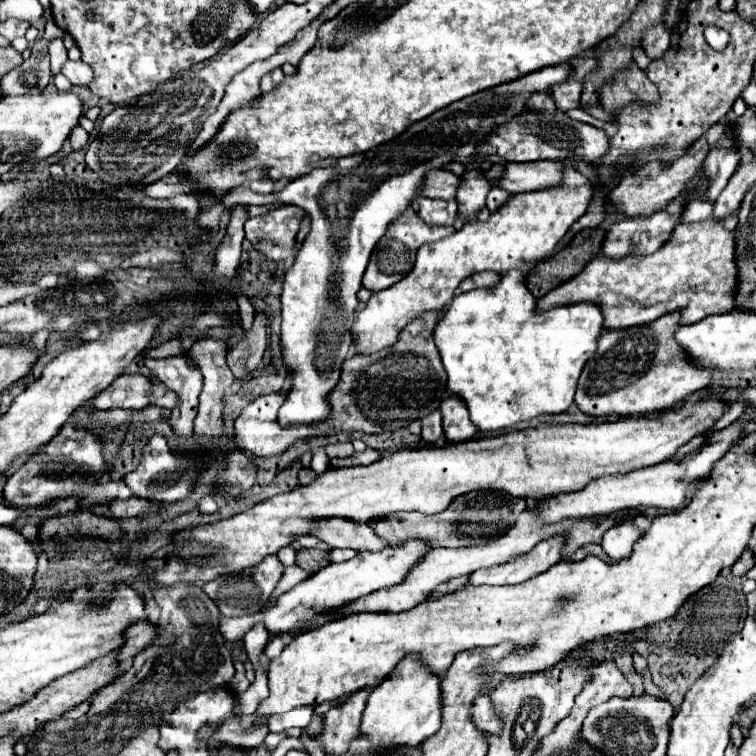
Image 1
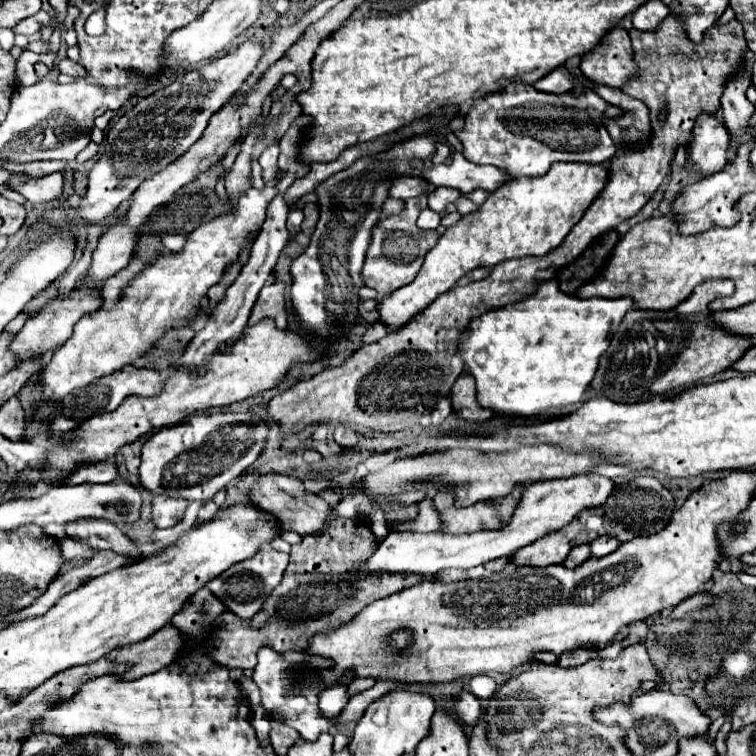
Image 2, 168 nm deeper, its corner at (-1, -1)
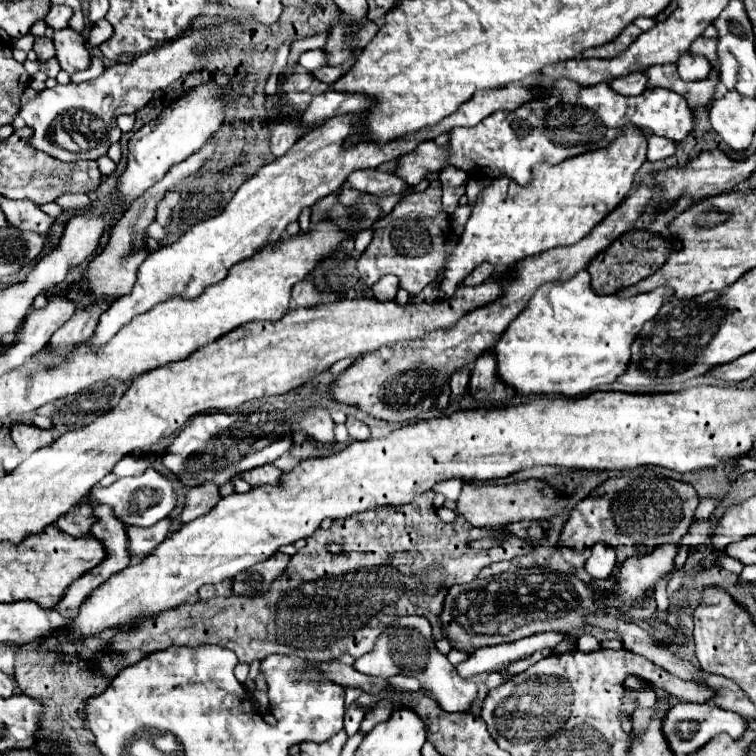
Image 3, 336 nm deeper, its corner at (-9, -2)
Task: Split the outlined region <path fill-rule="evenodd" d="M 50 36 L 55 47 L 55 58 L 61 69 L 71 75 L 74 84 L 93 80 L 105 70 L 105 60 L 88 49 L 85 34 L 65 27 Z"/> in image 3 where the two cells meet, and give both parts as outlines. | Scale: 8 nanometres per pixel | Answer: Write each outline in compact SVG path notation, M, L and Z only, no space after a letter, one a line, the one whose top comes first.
M65 27L50 36L55 47L55 58L64 72L72 75L89 68L94 52L88 49L85 34L73 30L72 27Z
M93 54L91 57L91 62L89 68L85 71L81 72L74 72L71 75L71 82L76 83L81 83L83 81L87 80L93 80L93 78L97 78L100 74L103 73L103 70L105 70L105 60L102 58L101 55L99 54Z

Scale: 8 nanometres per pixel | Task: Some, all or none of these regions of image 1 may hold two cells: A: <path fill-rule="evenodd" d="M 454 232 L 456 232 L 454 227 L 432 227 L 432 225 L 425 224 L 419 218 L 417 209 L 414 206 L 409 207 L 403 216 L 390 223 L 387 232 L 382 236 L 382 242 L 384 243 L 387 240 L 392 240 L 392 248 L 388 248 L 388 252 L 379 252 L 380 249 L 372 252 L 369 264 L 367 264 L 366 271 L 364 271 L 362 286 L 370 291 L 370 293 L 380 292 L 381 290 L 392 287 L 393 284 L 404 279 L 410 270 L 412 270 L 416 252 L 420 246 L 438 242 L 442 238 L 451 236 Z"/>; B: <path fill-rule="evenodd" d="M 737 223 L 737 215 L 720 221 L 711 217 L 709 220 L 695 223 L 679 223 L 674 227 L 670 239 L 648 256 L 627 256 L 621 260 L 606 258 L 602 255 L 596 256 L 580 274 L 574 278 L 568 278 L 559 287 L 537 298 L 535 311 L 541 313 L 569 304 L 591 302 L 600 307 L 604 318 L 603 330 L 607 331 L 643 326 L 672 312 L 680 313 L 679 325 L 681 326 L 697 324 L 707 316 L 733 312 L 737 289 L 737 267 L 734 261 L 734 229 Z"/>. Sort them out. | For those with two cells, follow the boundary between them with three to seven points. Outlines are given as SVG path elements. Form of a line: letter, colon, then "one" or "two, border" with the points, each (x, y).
A: one
B: one

